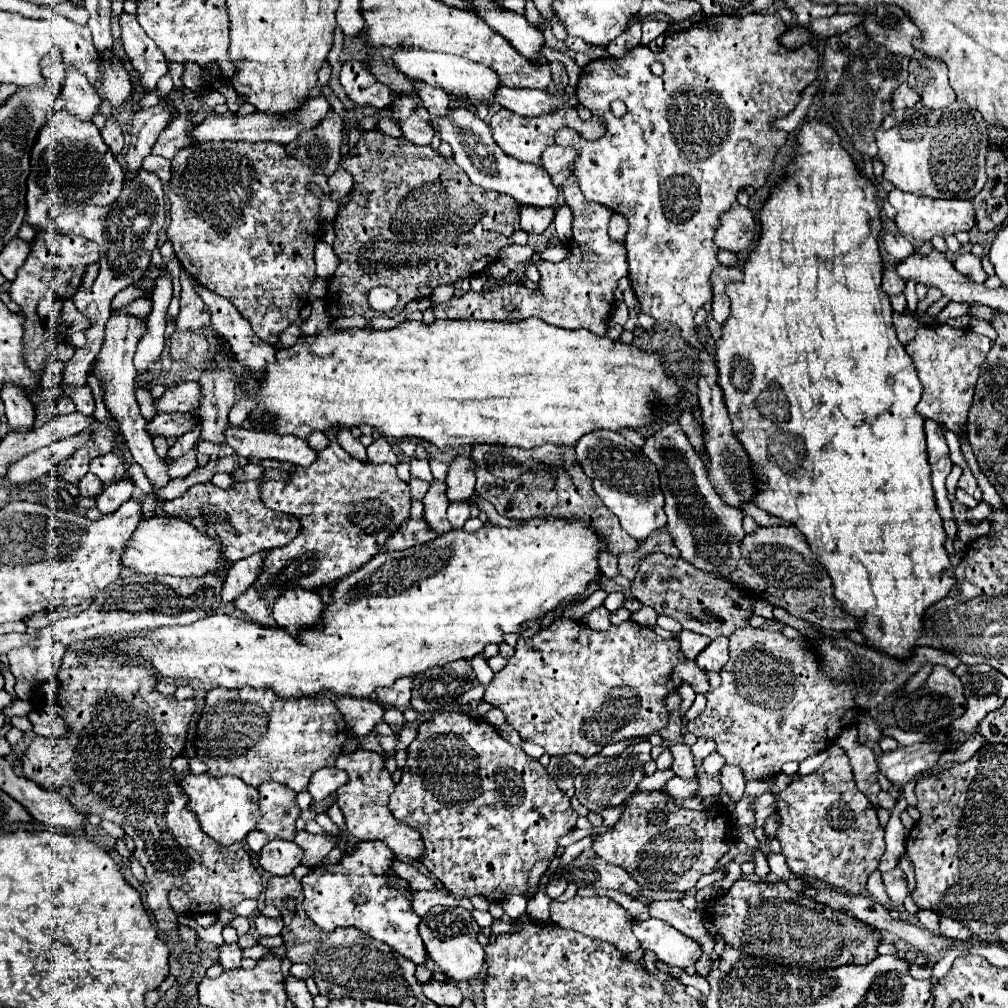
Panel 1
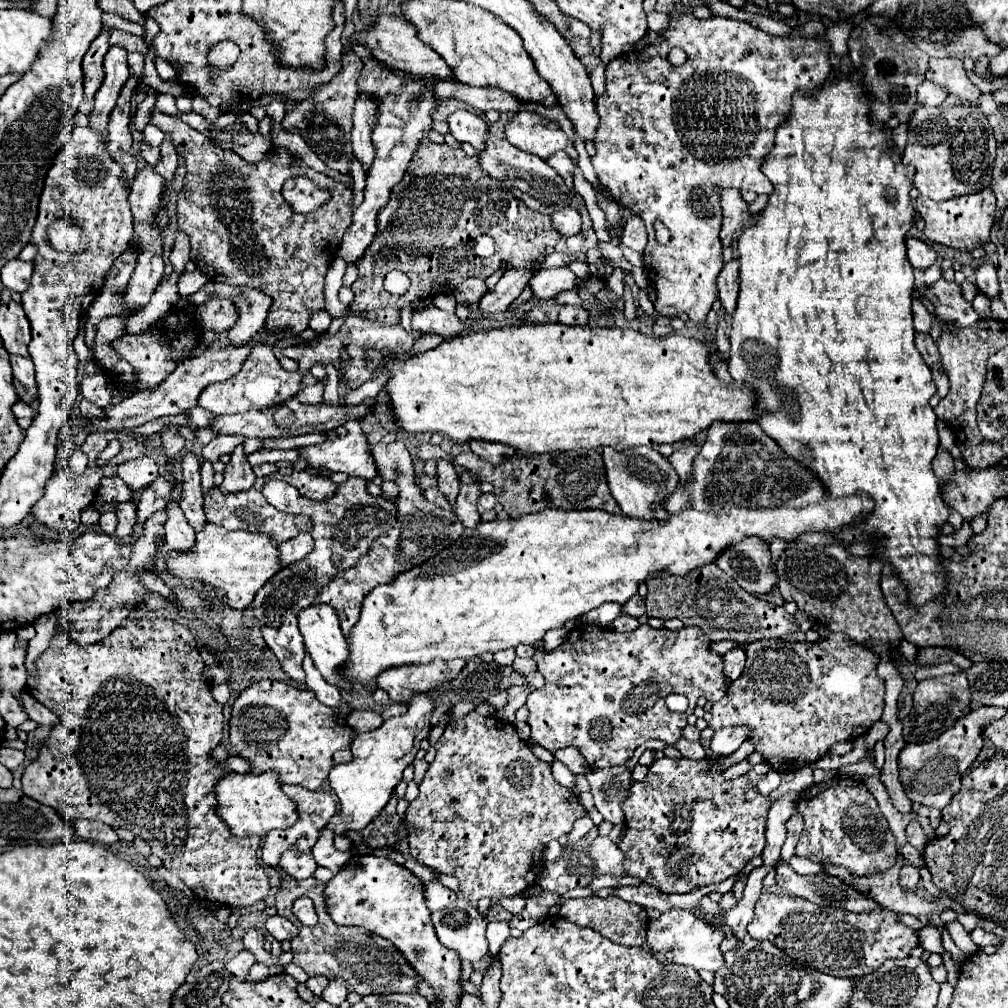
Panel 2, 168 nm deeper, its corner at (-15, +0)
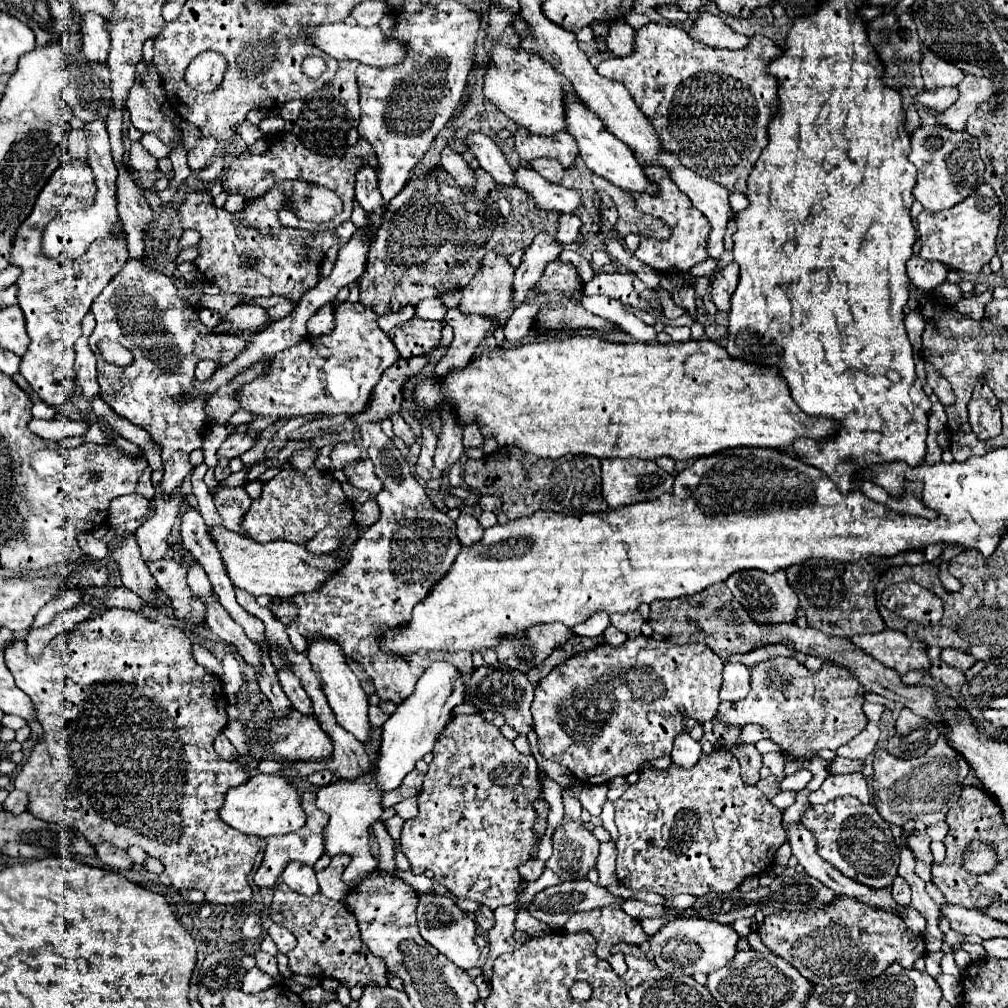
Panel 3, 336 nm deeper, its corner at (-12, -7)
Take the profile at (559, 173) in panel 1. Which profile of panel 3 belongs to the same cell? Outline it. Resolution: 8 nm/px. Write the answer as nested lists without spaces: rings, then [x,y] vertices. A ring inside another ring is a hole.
[[[535,159],[531,161],[531,169],[535,169],[541,177],[551,183],[561,183],[561,179],[565,177],[565,167],[561,167],[561,163],[553,159]]]

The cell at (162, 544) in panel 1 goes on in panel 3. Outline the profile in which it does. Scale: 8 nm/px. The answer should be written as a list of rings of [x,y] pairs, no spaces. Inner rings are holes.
[[[215,525],[209,529],[209,539],[221,551],[221,559],[225,563],[225,571],[235,589],[247,591],[253,597],[293,597],[297,593],[309,593],[319,589],[333,573],[341,569],[341,563],[331,557],[331,553],[313,555],[305,551],[303,545],[295,545],[289,541],[273,541],[273,543],[255,543],[249,537],[235,535],[223,525]]]

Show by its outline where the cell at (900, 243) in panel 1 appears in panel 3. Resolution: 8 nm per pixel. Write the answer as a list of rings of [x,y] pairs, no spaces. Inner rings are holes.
[[[913,255],[907,263],[907,275],[915,287],[931,291],[945,281],[947,267],[943,263],[927,261],[927,259],[921,259],[919,255]]]

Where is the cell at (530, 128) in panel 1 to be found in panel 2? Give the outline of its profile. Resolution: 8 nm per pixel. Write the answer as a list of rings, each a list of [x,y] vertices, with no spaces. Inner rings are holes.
[[[518,112],[506,126],[506,140],[522,152],[548,158],[556,150],[572,152],[574,146],[562,128],[538,114]]]

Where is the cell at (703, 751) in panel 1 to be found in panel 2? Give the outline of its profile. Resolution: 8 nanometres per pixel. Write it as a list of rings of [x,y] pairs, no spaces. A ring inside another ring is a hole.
[[[732,726],[732,728],[720,728],[714,732],[710,740],[710,748],[718,756],[730,756],[740,748],[740,744],[750,736],[748,726]]]

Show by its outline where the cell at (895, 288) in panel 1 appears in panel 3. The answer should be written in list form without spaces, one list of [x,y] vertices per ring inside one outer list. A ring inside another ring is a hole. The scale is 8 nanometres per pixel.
[[[985,291],[979,297],[963,297],[961,301],[955,303],[955,311],[959,311],[961,315],[967,315],[969,319],[983,319],[985,303],[991,299],[993,299],[991,291]]]

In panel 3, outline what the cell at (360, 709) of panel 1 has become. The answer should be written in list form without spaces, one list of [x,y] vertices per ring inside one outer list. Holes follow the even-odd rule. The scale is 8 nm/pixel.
[[[295,623],[289,624],[287,633],[291,644],[297,652],[302,653],[307,649],[307,640],[299,633]]]

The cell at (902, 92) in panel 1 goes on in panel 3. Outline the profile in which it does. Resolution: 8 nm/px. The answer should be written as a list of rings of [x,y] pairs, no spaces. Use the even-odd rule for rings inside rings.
[[[941,87],[941,89],[935,89],[935,91],[923,91],[917,97],[917,101],[931,111],[945,111],[955,103],[957,95],[959,95],[957,87]]]

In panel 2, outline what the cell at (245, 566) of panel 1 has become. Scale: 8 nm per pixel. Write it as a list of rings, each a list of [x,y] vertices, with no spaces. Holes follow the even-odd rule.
[[[300,532],[296,538],[280,544],[280,560],[284,560],[284,564],[292,564],[296,560],[302,560],[304,556],[308,556],[314,550],[314,540],[310,532]]]

